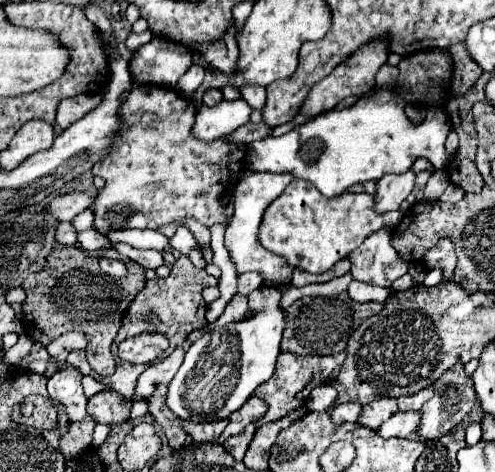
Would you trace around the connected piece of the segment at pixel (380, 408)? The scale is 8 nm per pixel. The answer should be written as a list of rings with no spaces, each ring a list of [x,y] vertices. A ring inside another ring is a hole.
[[[377,399],[377,401],[371,401],[363,407],[357,423],[369,427],[369,429],[379,429],[379,423],[387,421],[393,413],[397,411],[397,399]]]

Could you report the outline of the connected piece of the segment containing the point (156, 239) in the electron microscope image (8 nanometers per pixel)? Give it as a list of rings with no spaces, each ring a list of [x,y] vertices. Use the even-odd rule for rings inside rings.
[[[119,229],[119,231],[109,231],[109,239],[129,243],[131,247],[137,249],[157,249],[165,251],[169,247],[169,239],[159,233],[159,231],[139,231],[139,229]]]

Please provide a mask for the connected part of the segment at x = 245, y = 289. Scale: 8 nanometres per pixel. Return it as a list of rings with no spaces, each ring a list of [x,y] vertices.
[[[245,273],[245,275],[241,275],[241,279],[239,279],[239,293],[241,293],[241,295],[249,295],[249,293],[255,291],[257,287],[261,287],[259,275],[255,275],[255,273]]]

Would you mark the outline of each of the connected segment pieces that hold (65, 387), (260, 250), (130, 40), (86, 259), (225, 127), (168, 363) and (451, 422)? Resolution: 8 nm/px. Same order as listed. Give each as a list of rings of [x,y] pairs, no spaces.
[[[67,367],[57,371],[49,383],[47,383],[47,391],[49,391],[49,399],[61,403],[67,409],[67,415],[71,421],[79,421],[83,419],[83,415],[87,415],[87,397],[83,395],[83,387],[81,387],[81,371],[77,367]]]
[[[255,171],[255,173],[249,173],[243,181],[239,181],[235,191],[233,191],[235,213],[233,213],[233,217],[227,225],[227,231],[225,231],[225,247],[235,261],[237,273],[255,271],[261,275],[263,285],[287,285],[287,283],[291,283],[293,267],[287,265],[287,261],[277,255],[277,269],[273,269],[275,255],[259,243],[259,223],[263,219],[263,213],[269,207],[269,203],[273,203],[283,193],[283,189],[291,183],[291,179],[293,179],[291,173],[257,173]]]
[[[145,31],[145,33],[141,33],[141,35],[137,35],[137,33],[129,33],[125,45],[127,45],[129,51],[137,51],[141,45],[145,45],[145,43],[151,41],[151,39],[153,39],[153,33],[151,33],[151,31]]]
[[[57,245],[55,251],[51,251],[51,265],[23,281],[23,289],[27,291],[27,299],[23,303],[23,327],[27,335],[41,345],[49,345],[67,331],[85,331],[89,339],[85,349],[87,361],[93,371],[107,377],[115,371],[111,343],[131,299],[135,299],[135,295],[145,287],[145,269],[135,261],[125,259],[127,275],[123,279],[97,279],[99,257],[101,253],[87,253],[73,245]]]
[[[243,99],[221,101],[219,105],[213,105],[213,107],[199,105],[193,135],[197,139],[207,139],[207,141],[225,137],[231,131],[239,129],[241,125],[249,123],[251,111],[253,109]]]
[[[177,347],[169,357],[161,359],[161,361],[157,361],[157,363],[153,363],[153,365],[149,365],[149,367],[139,375],[139,379],[137,379],[135,395],[141,397],[141,399],[147,399],[147,397],[153,395],[153,391],[155,391],[157,385],[169,383],[169,381],[175,377],[177,369],[181,367],[183,355],[185,355],[183,347]]]
[[[453,367],[443,377],[439,377],[431,387],[435,389],[435,395],[421,407],[421,411],[419,411],[421,423],[415,431],[423,441],[433,441],[433,439],[439,439],[439,437],[447,435],[449,431],[453,431],[469,415],[469,411],[475,407],[475,401],[477,401],[473,381],[467,377],[463,367]]]

